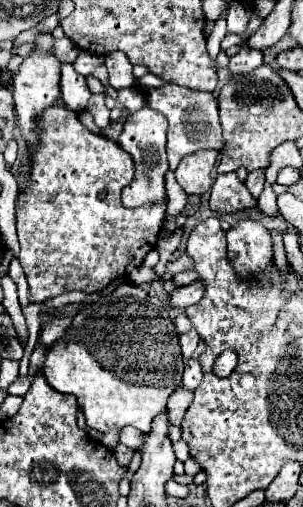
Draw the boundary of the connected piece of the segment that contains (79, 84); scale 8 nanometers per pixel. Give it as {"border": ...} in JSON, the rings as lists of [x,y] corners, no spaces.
{"border":[[[62,64],[62,100],[74,112],[86,108],[90,100],[90,90],[86,86],[86,78],[74,70],[72,64]]]}

